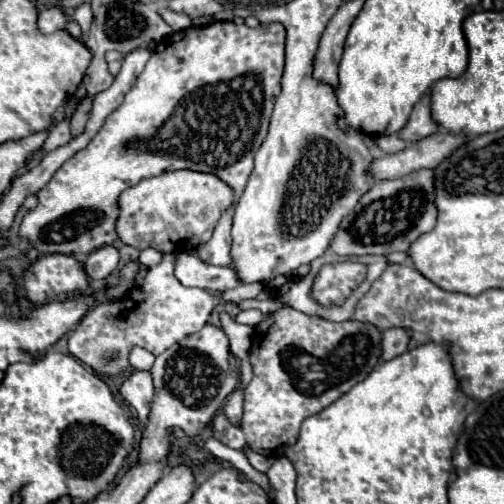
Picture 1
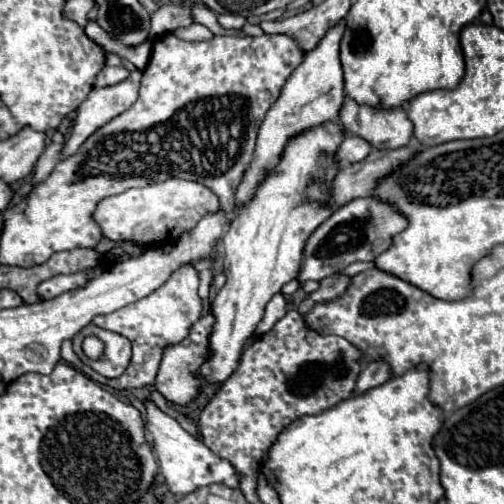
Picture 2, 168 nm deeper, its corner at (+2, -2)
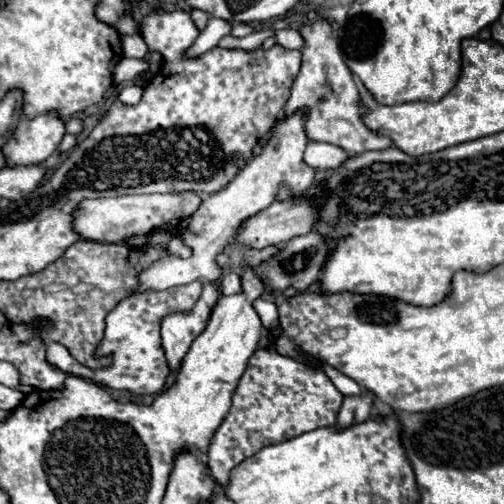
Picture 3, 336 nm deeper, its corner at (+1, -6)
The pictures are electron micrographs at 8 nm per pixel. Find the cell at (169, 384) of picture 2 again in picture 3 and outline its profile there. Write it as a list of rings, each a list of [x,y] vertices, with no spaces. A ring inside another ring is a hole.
[[[205,284],[203,294],[195,308],[187,314],[171,314],[165,316],[161,322],[161,338],[163,338],[163,350],[169,364],[169,370],[179,370],[187,350],[189,342],[193,342],[207,326],[211,308],[215,306],[219,298],[219,288],[215,284]]]

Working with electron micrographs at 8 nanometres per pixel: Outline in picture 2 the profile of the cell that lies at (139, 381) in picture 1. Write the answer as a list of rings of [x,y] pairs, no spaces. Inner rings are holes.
[[[146,402],[146,410],[148,410],[146,426],[154,440],[154,450],[158,456],[160,472],[166,478],[166,486],[172,494],[186,496],[186,494],[198,490],[200,486],[210,486],[214,482],[226,484],[230,488],[238,488],[240,476],[226,460],[222,460],[214,452],[210,452],[198,438],[188,434],[172,416],[164,414],[154,402]]]

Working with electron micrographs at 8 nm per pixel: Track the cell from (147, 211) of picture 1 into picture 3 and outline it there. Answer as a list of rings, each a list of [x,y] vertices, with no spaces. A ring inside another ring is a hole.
[[[191,190],[177,192],[177,194],[139,194],[139,196],[83,200],[79,210],[75,212],[75,230],[85,240],[119,244],[119,242],[125,242],[125,238],[129,236],[151,234],[167,226],[171,220],[177,220],[181,216],[191,216],[201,202],[203,202],[201,196]]]

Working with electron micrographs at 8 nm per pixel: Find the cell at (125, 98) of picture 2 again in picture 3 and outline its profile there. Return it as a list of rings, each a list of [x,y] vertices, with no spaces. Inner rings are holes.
[[[123,86],[123,88],[119,88],[117,100],[125,106],[135,106],[141,100],[141,94],[143,94],[143,90],[139,86]]]

